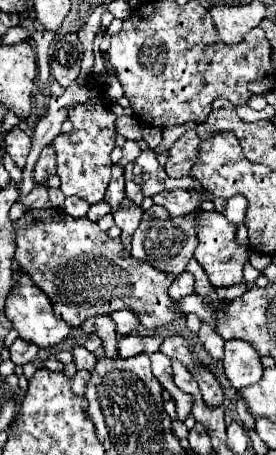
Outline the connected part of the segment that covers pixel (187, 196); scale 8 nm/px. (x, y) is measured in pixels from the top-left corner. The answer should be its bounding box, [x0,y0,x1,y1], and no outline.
[152,189,204,217]

